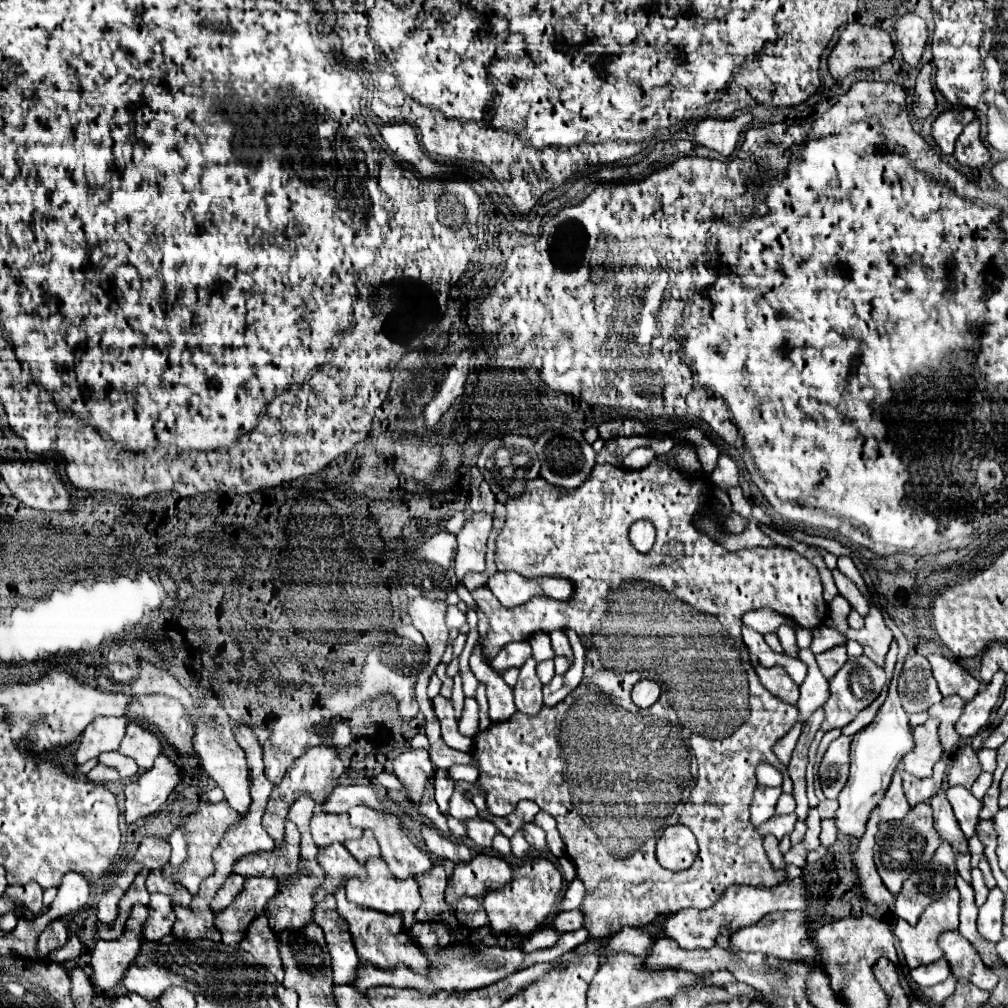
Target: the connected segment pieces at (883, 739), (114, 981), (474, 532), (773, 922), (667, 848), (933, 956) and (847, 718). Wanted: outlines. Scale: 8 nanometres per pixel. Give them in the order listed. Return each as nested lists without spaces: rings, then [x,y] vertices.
[[[886,698],[876,718],[854,734],[850,746],[850,774],[848,782],[838,794],[838,810],[836,810],[836,828],[846,836],[862,836],[864,824],[870,816],[870,810],[880,804],[896,764],[912,750],[912,730],[908,724],[908,714],[904,712],[898,698]]]
[[[134,904],[124,934],[118,940],[98,940],[98,944],[94,946],[90,966],[94,968],[94,978],[104,992],[110,992],[122,984],[130,964],[142,948],[142,928],[146,920],[148,908]]]
[[[474,514],[466,526],[458,532],[458,554],[456,554],[456,576],[462,582],[468,572],[486,570],[486,542],[492,530],[490,514]]]
[[[772,912],[764,916],[760,922],[740,928],[740,932],[734,932],[730,938],[730,950],[734,954],[738,952],[762,952],[764,956],[774,956],[778,960],[786,962],[800,962],[800,960],[812,960],[816,952],[812,952],[812,944],[808,944],[808,932],[812,932],[806,926],[806,912]]]
[[[674,824],[664,828],[656,844],[656,858],[668,870],[686,870],[698,856],[698,844],[694,834],[682,826]]]
[[[952,888],[954,892],[948,892],[948,896],[944,896],[944,900],[938,900],[936,904],[930,904],[924,914],[920,916],[918,924],[916,926],[910,926],[908,922],[904,920],[898,920],[896,922],[896,928],[894,928],[894,934],[900,942],[900,948],[904,952],[904,958],[906,958],[906,966],[912,970],[912,968],[918,968],[918,966],[928,966],[936,960],[942,958],[942,952],[936,944],[938,936],[946,930],[956,930],[958,928],[958,892],[956,888]]]
[[[864,654],[856,656],[856,658],[850,658],[850,660],[836,672],[836,676],[830,678],[830,698],[828,698],[826,704],[824,704],[826,722],[822,722],[822,730],[828,732],[828,730],[832,730],[832,728],[844,728],[848,722],[852,722],[854,716],[856,716],[862,708],[870,706],[870,704],[878,698],[884,682],[886,682],[884,668],[872,664],[872,660]]]

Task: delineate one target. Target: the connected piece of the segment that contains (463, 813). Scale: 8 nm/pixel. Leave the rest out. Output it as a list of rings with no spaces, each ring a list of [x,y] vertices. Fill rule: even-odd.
[[[462,792],[454,794],[450,800],[450,816],[458,818],[458,820],[476,820],[478,818],[478,810],[472,804],[472,800],[468,800]]]

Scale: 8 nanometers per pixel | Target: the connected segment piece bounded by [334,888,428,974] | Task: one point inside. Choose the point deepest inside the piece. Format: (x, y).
(377, 937)

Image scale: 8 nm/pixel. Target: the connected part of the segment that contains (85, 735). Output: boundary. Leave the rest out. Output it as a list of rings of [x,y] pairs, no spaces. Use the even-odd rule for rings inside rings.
[[[96,718],[80,736],[78,748],[74,754],[70,754],[70,760],[76,764],[84,764],[92,758],[96,758],[102,752],[112,752],[118,750],[120,740],[126,732],[128,718]]]

